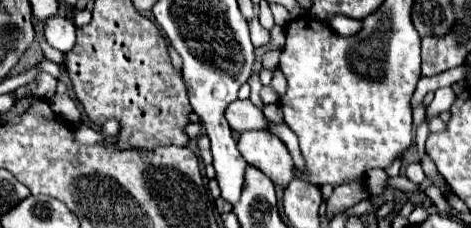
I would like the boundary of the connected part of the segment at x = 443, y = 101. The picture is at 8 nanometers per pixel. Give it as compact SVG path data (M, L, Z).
M441 87L441 89L437 89L433 103L427 107L427 119L433 117L433 115L439 115L441 111L449 111L453 99L455 99L455 93L453 93L451 87Z

